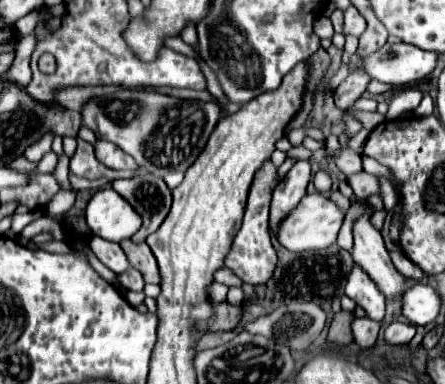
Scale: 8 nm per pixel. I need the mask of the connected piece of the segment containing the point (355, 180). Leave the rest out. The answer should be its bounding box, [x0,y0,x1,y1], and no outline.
[348,170,380,200]

